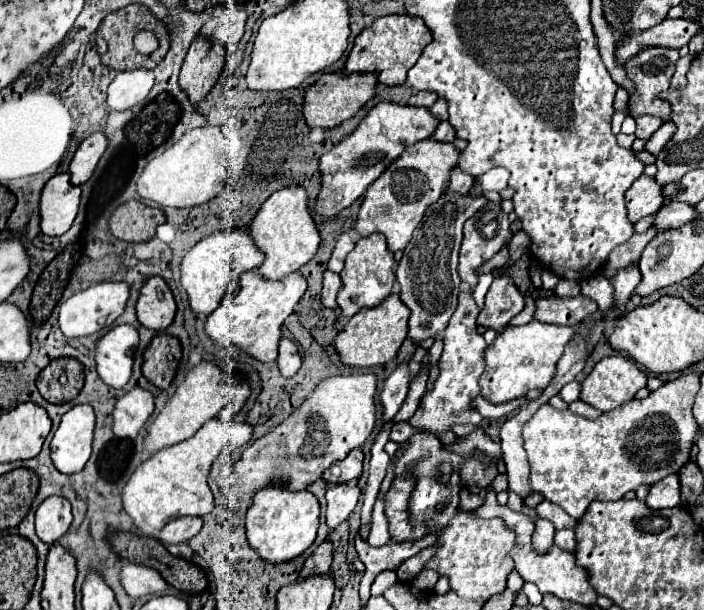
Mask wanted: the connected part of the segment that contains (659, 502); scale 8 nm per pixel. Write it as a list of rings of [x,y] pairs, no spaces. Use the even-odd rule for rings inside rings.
[[[667,476],[659,480],[659,484],[653,484],[649,488],[645,504],[653,510],[663,510],[663,508],[673,508],[679,504],[679,478],[677,476]]]

